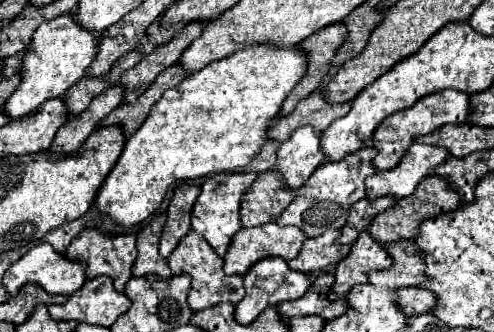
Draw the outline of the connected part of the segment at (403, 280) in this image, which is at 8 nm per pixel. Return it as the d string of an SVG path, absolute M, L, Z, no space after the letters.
M399 241L395 245L385 245L393 255L395 265L387 271L371 271L369 281L381 289L401 289L401 287L419 287L427 281L423 255L419 253L413 241Z

